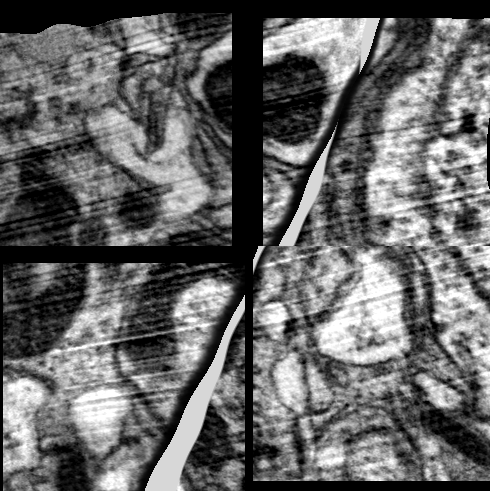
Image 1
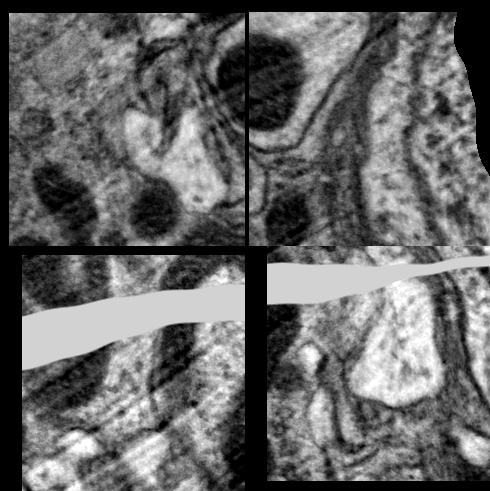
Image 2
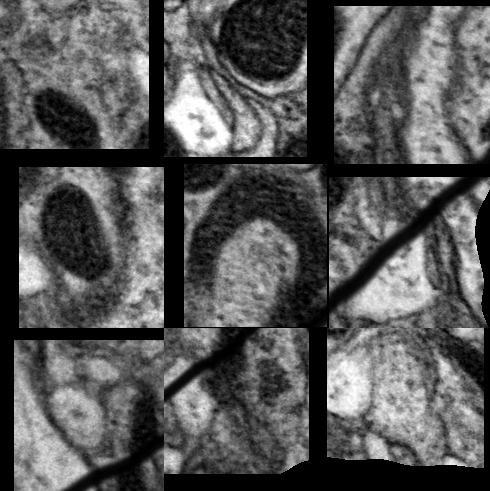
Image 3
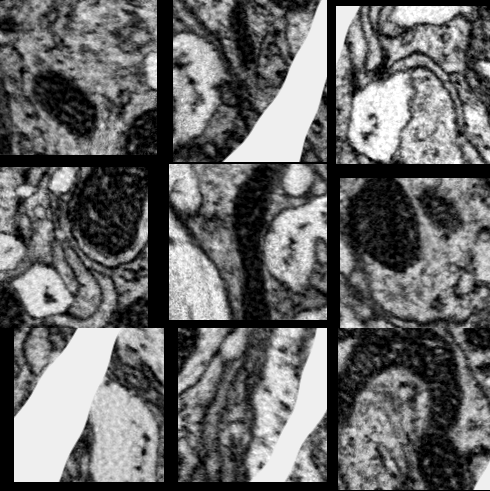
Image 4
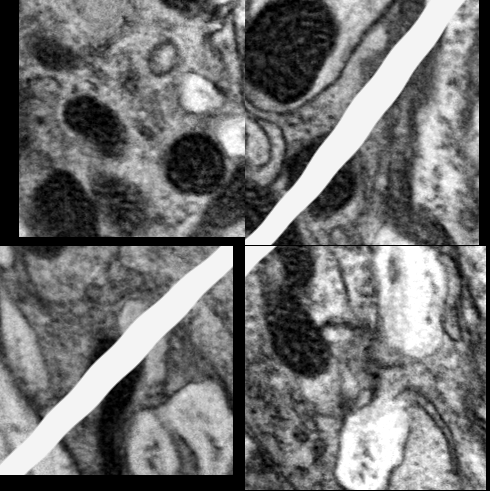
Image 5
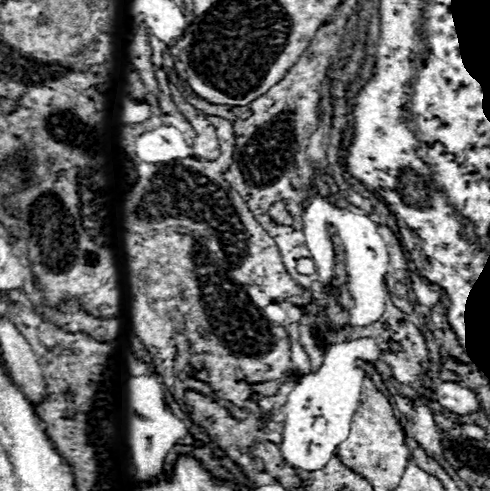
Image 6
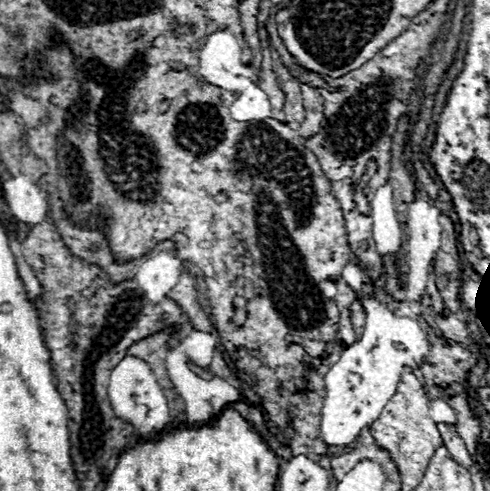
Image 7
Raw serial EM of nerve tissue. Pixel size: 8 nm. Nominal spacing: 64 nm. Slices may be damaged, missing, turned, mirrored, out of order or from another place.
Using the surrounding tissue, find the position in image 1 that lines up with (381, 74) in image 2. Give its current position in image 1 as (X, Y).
(405, 84)

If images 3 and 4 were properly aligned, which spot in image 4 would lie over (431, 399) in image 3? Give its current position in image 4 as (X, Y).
(455, 143)

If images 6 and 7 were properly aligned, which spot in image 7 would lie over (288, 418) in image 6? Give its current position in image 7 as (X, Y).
(325, 395)

